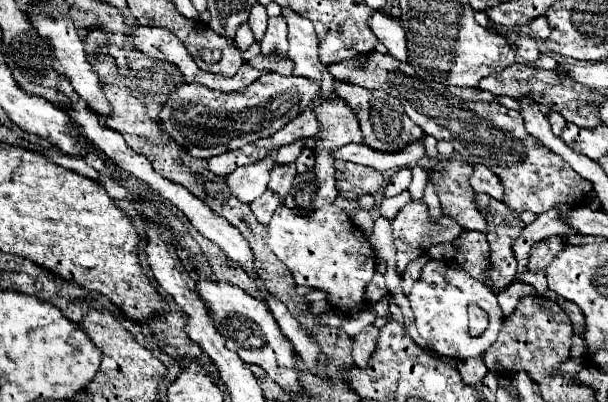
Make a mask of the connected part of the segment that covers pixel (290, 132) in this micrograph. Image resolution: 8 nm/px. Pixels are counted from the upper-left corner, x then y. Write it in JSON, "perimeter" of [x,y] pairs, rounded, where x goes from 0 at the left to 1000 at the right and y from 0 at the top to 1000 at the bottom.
{"perimeter":[[[507,264],[488,289],[488,299],[475,303],[469,318],[462,318],[462,328],[452,328],[449,338],[429,348],[429,368],[436,368],[436,373],[459,368],[459,363],[469,363],[469,358],[492,348],[495,338],[508,343],[518,333],[521,333],[521,296],[512,274],[512,264]]]}

